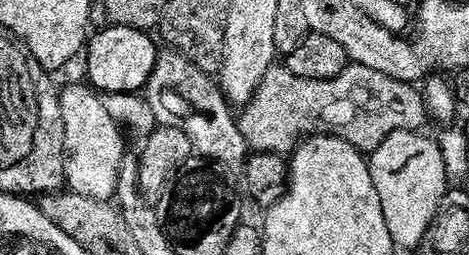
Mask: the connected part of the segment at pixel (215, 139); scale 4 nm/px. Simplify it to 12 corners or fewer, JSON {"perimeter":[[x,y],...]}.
{"perimeter":[[179,51],[157,54],[146,101],[213,164],[247,163],[219,82]]}

